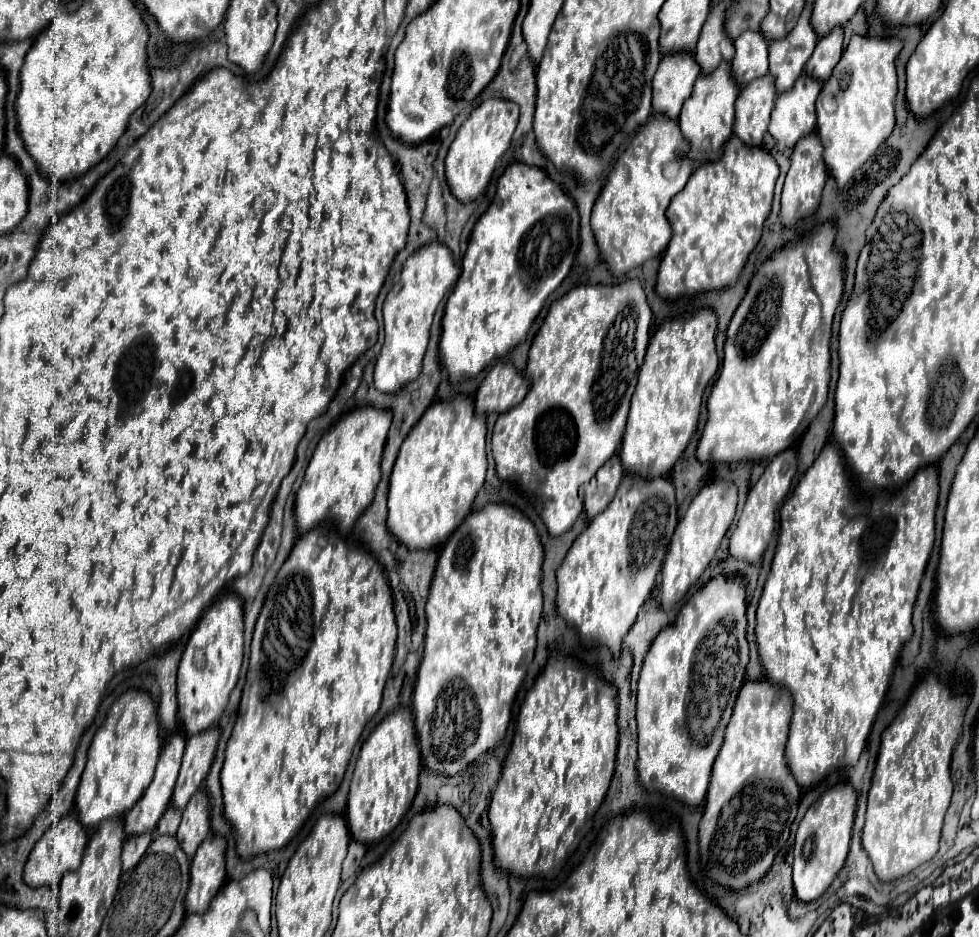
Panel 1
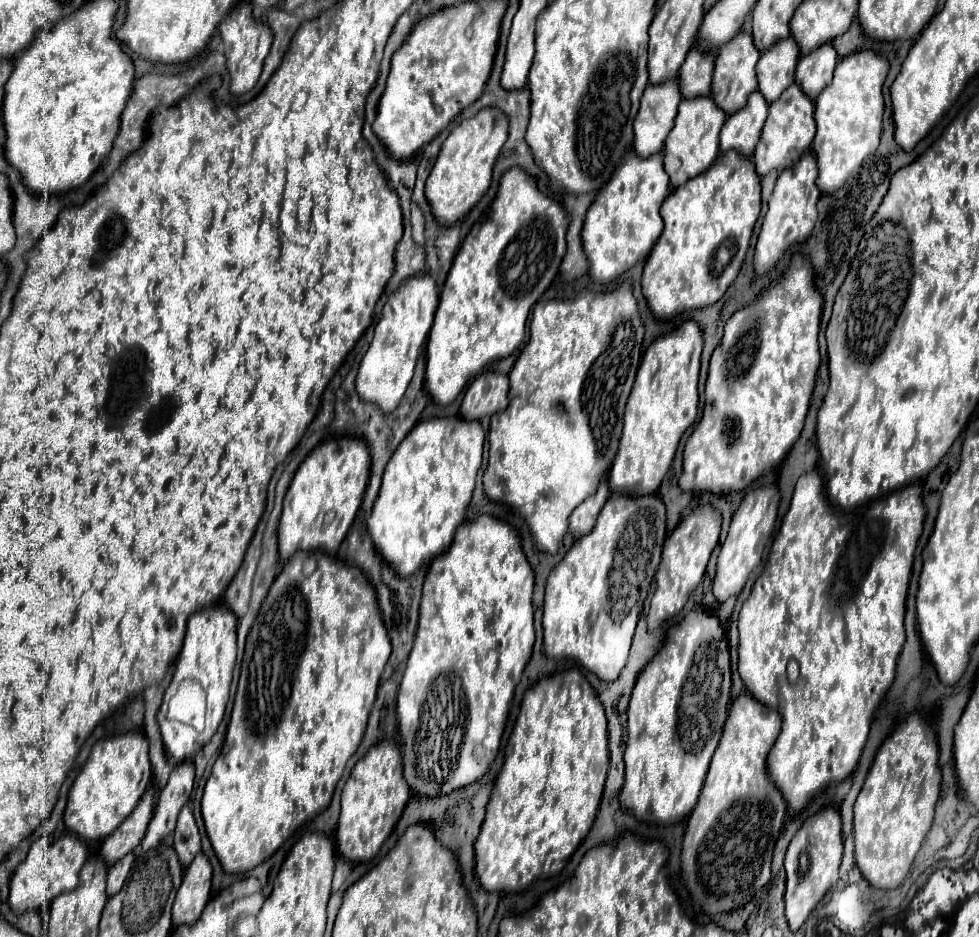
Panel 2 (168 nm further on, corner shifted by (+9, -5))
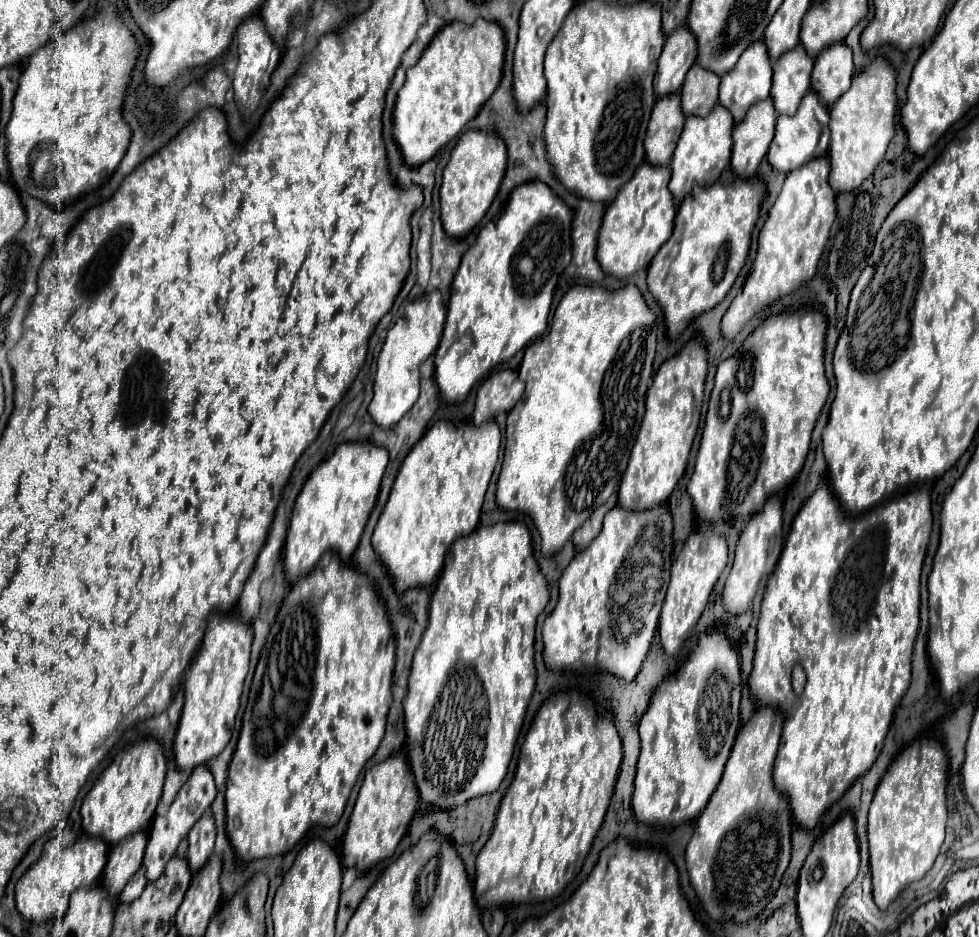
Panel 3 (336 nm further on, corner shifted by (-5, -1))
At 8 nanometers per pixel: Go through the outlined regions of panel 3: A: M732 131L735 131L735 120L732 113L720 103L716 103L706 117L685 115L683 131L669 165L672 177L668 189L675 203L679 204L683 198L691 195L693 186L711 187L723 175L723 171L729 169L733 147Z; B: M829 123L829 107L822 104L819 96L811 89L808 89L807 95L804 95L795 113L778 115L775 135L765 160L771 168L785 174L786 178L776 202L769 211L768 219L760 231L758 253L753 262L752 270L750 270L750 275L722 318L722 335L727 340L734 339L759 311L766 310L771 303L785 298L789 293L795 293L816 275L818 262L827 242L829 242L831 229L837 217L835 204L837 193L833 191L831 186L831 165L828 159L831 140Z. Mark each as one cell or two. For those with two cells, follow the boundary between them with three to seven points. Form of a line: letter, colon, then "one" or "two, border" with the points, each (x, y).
A: one
B: two, border (827, 157), (820, 156), (809, 159), (786, 175)

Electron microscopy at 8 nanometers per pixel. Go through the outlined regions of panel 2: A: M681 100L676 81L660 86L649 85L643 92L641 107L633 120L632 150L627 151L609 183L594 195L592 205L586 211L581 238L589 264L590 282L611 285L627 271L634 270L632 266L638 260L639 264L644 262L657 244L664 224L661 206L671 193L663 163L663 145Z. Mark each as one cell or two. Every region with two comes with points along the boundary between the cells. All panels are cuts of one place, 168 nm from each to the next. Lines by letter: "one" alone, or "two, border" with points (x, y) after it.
A: two, border (631, 150), (642, 157), (661, 152)

